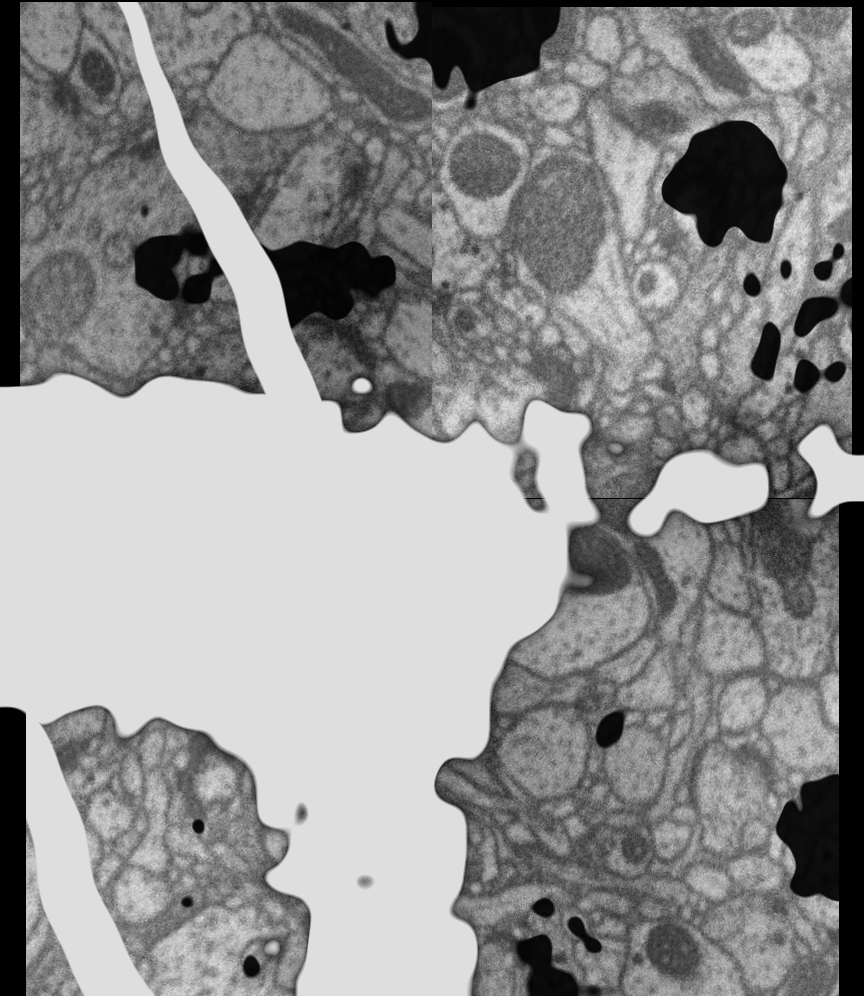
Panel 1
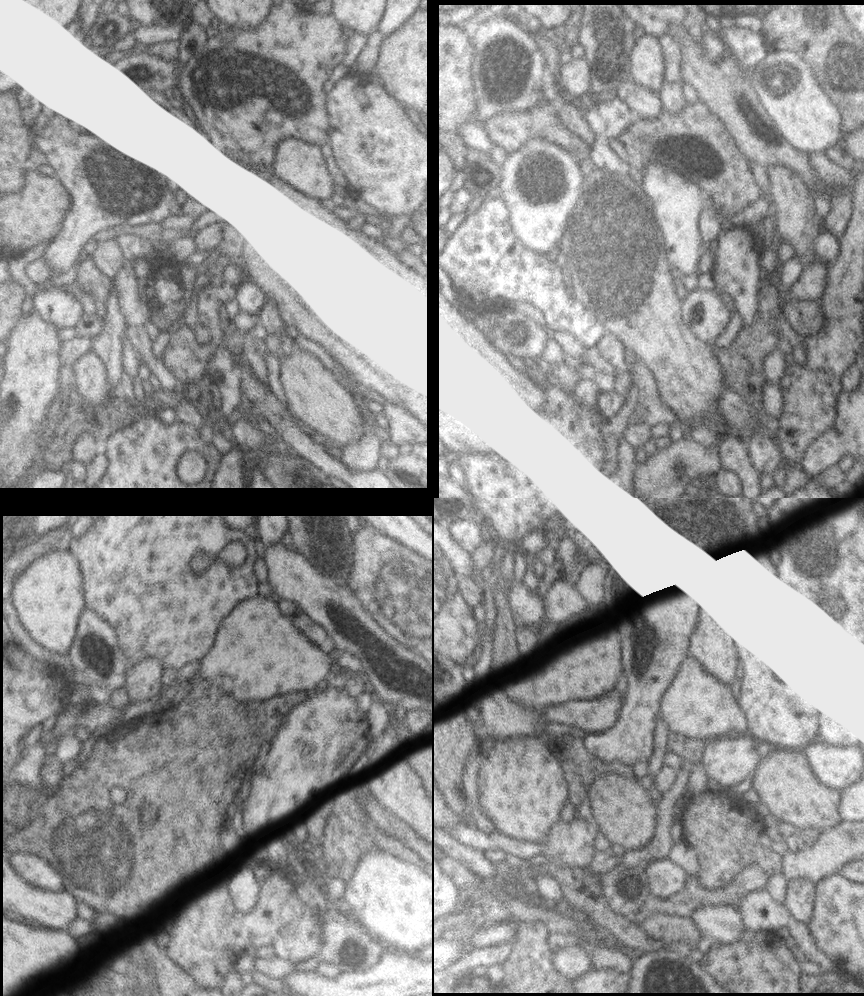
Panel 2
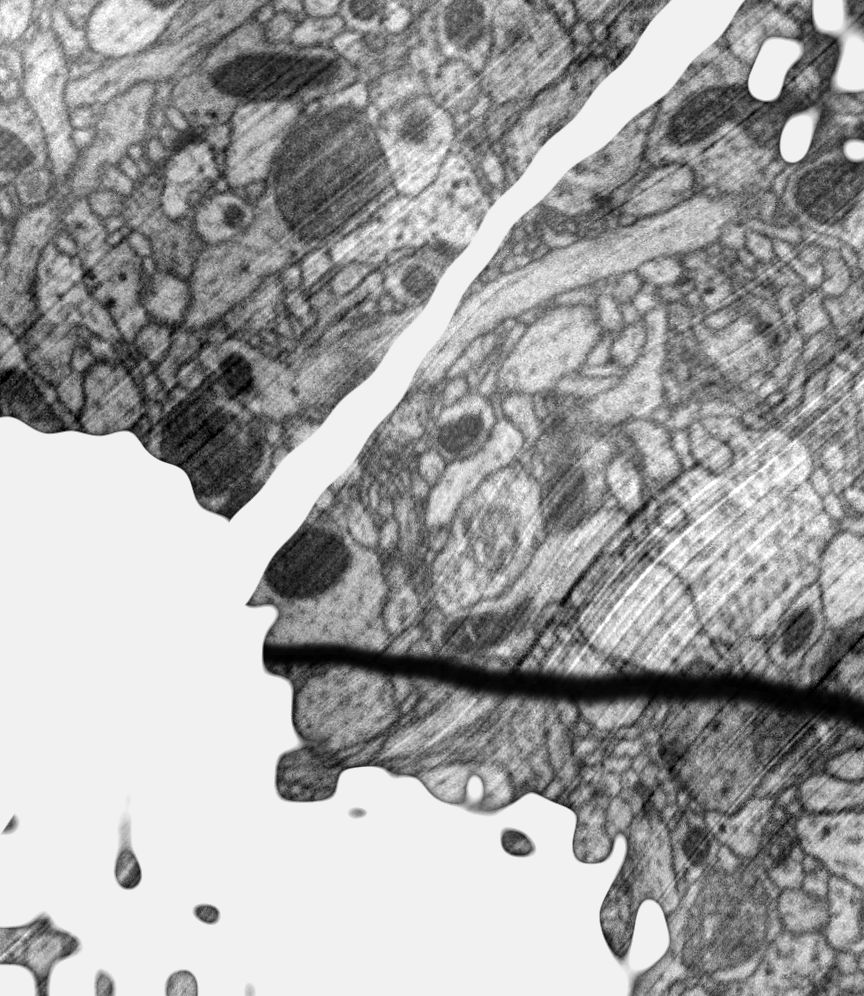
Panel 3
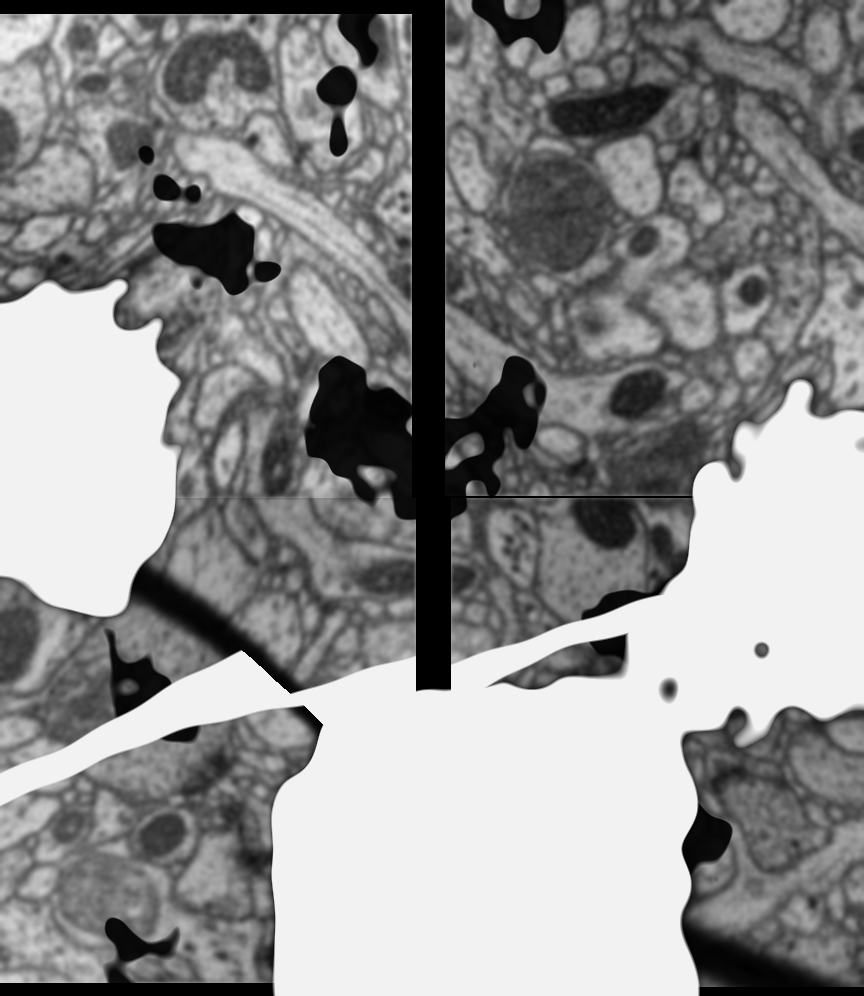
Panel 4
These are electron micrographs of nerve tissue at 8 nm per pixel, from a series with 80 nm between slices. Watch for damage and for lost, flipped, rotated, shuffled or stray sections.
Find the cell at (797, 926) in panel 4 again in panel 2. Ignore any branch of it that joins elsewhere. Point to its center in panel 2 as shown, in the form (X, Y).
(723, 924)

